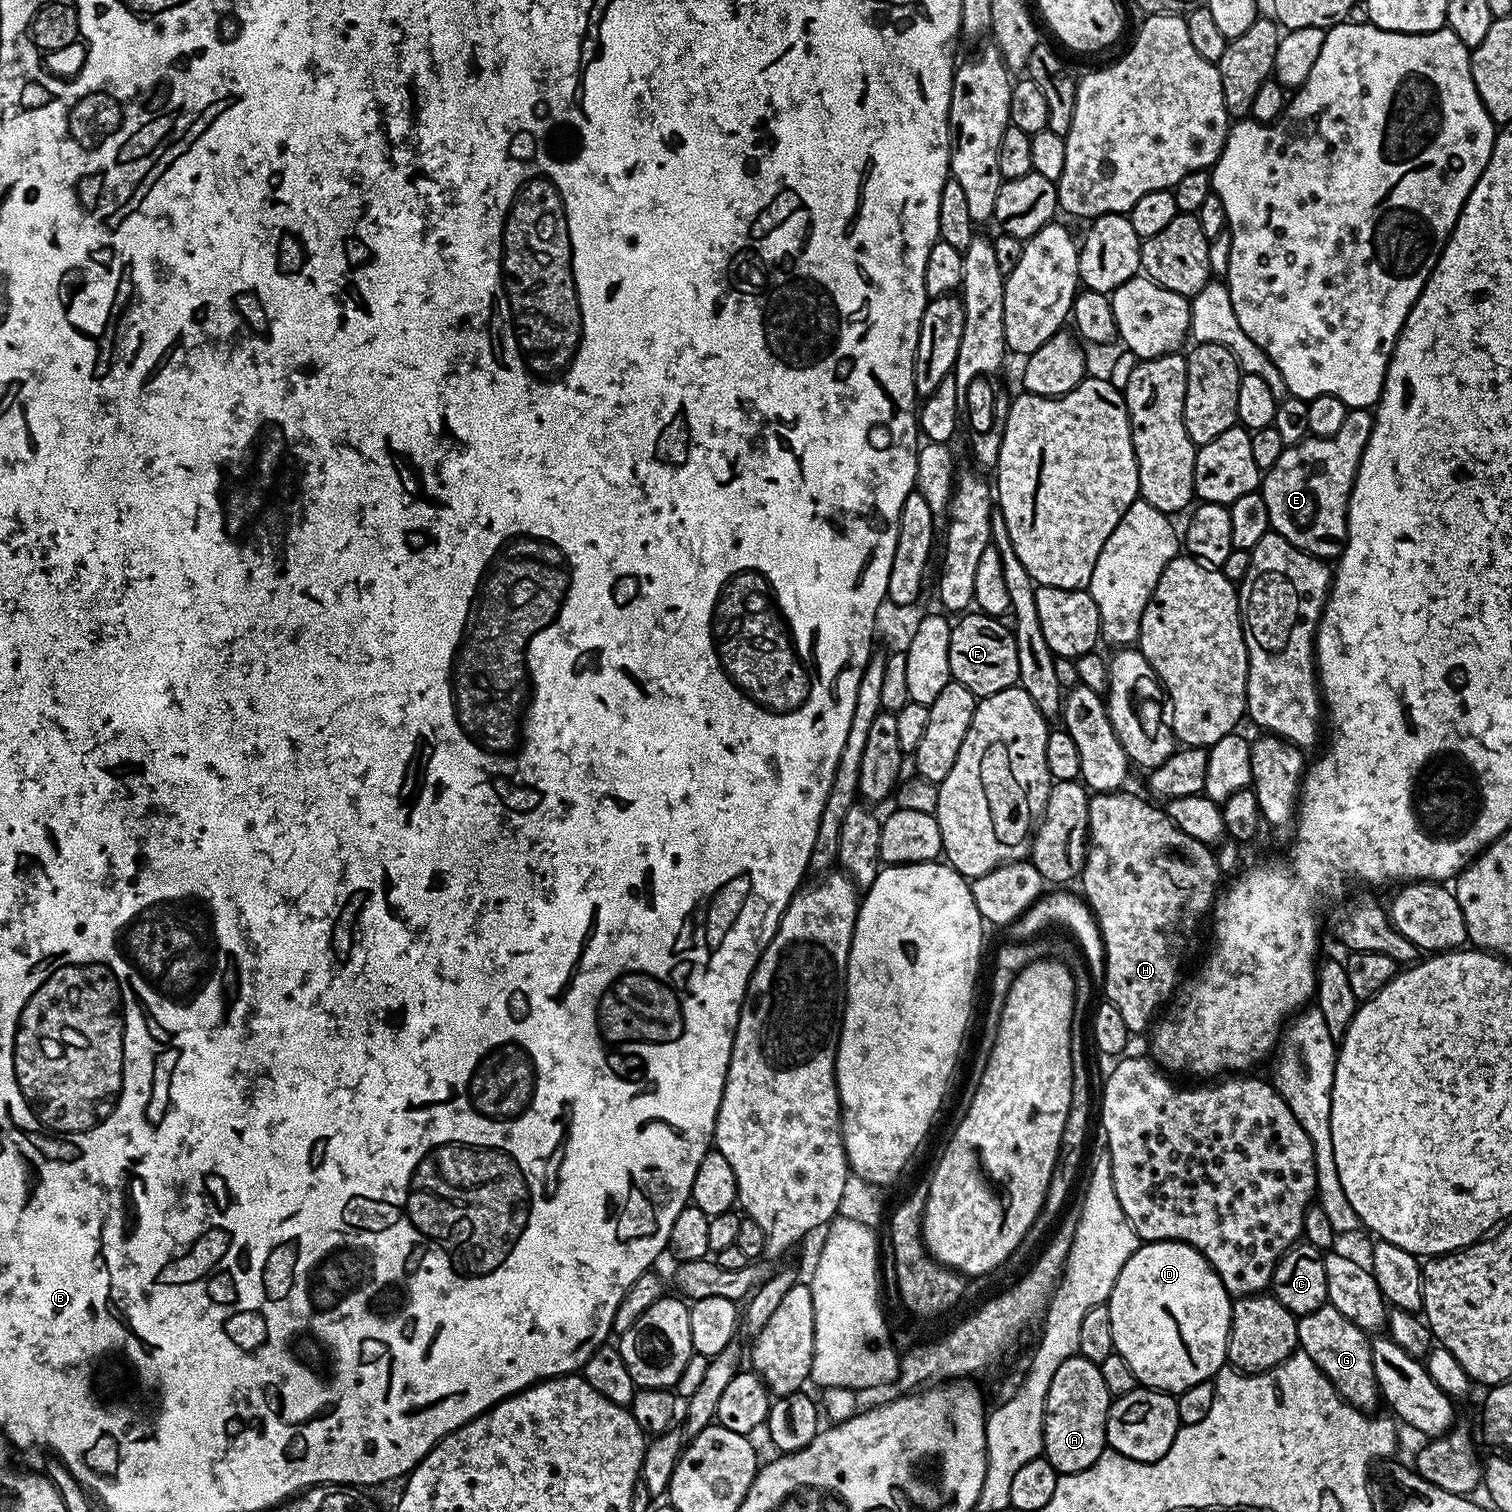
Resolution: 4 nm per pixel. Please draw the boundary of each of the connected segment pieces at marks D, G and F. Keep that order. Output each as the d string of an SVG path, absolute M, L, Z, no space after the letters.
M1153 1240L1141 1243L1139 1250L1122 1266L1118 1274L1118 1282L1114 1282L1114 1290L1108 1299L1110 1310L1110 1330L1114 1330L1114 1346L1116 1352L1126 1358L1130 1370L1134 1370L1137 1381L1143 1387L1154 1388L1157 1392L1179 1394L1190 1390L1190 1386L1198 1386L1198 1382L1212 1380L1221 1368L1225 1367L1228 1358L1228 1335L1230 1334L1230 1318L1232 1317L1233 1297L1229 1296L1226 1286L1222 1286L1222 1278L1218 1278L1216 1271L1206 1262L1206 1258L1194 1246L1183 1244L1177 1240Z
M1326 1303L1318 1310L1299 1317L1296 1322L1298 1330L1298 1348L1310 1358L1326 1374L1326 1378L1336 1388L1340 1399L1361 1410L1372 1410L1381 1399L1380 1388L1374 1378L1374 1362L1369 1333L1364 1332L1346 1314L1338 1314L1338 1310Z
M979 610L969 611L959 617L960 621L952 624L950 634L950 670L952 678L962 686L966 686L978 698L998 694L1007 688L1017 687L1020 675L1018 674L1018 646L1011 627L1003 623L1003 619L995 616L986 616Z

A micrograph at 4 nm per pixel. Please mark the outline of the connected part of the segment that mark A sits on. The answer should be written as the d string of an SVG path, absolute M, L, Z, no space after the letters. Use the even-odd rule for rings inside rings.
M1077 1354L1058 1366L1054 1382L1050 1382L1050 1394L1046 1394L1042 1453L1056 1473L1081 1472L1098 1462L1108 1443L1106 1422L1113 1399L1106 1390L1100 1366L1090 1362L1090 1358Z

